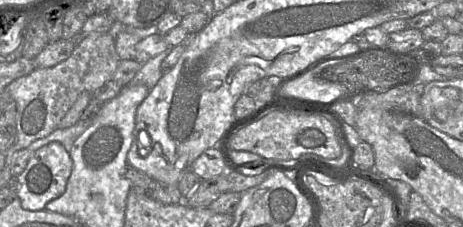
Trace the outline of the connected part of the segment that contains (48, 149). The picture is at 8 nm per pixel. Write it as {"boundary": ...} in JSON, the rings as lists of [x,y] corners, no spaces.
{"boundary":[[[50,142],[33,152],[25,169],[16,178],[19,183],[17,198],[22,208],[29,211],[43,210],[48,202],[60,197],[66,190],[72,168],[69,151],[60,142]]]}

